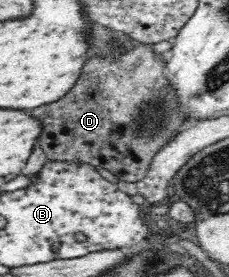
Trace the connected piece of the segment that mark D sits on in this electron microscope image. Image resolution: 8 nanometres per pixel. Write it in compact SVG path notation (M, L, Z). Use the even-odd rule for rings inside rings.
M124 34L118 35L116 43L126 47L128 52L108 58L89 58L82 66L76 86L68 94L58 102L30 110L30 114L46 124L42 126L37 140L48 161L74 162L104 168L120 181L135 183L145 177L154 156L168 142L168 136L179 133L189 123L184 122L180 105L176 105L176 92L164 75L167 55L156 54L151 45L132 41Z

